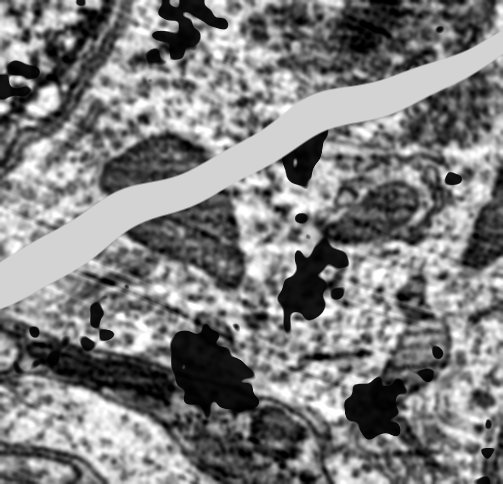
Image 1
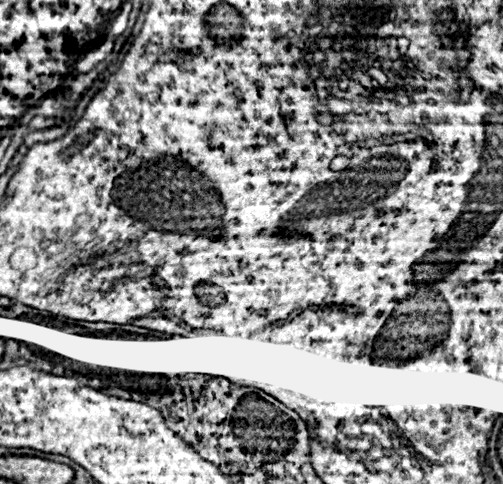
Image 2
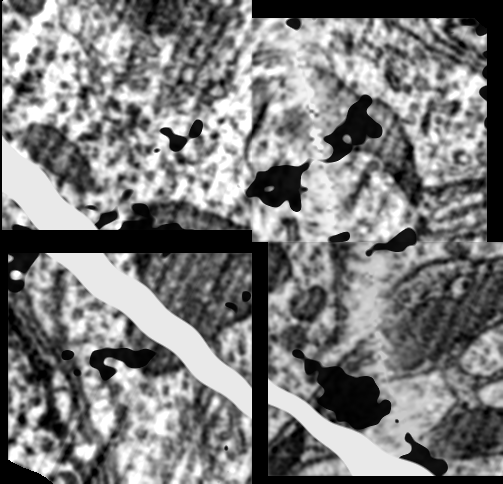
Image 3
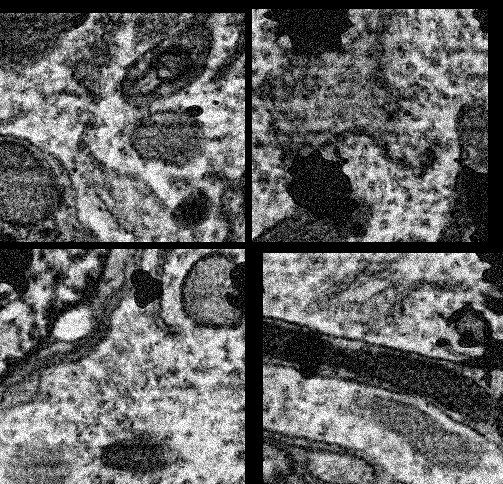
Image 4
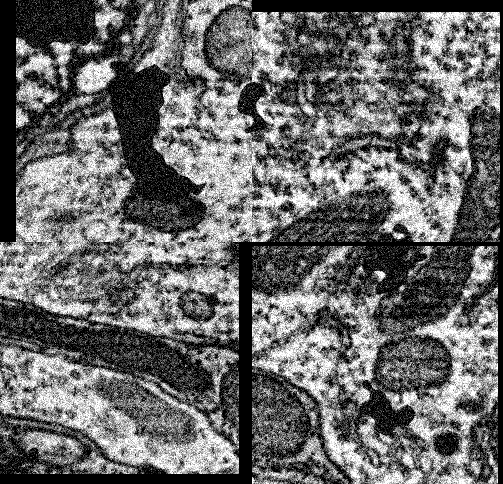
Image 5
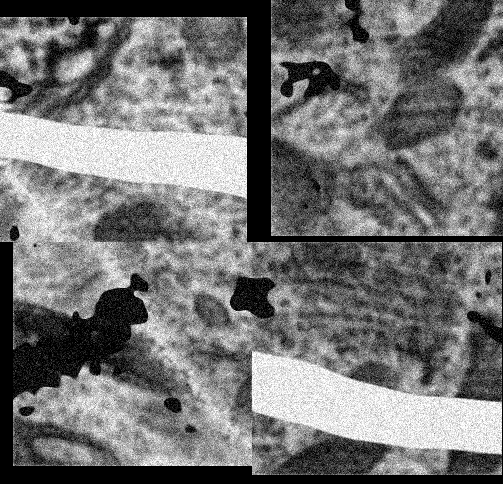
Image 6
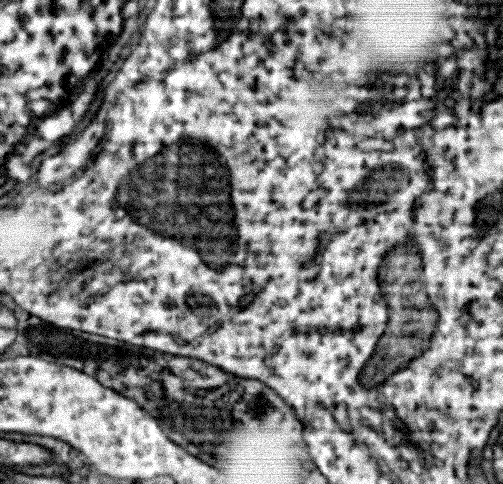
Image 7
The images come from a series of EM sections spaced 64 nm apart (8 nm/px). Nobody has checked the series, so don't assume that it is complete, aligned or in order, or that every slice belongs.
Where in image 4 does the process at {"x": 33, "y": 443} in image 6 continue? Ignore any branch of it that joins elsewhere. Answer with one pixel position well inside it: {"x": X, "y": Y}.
{"x": 332, "y": 467}

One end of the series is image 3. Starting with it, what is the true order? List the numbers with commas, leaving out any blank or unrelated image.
3, 7, 1, 2, 6, 5, 4

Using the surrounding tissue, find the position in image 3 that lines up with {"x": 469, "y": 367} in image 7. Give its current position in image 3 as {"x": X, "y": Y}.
{"x": 442, "y": 103}

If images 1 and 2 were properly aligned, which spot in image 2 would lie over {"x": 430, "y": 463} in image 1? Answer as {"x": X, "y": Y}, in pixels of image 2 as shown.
{"x": 418, "y": 460}

